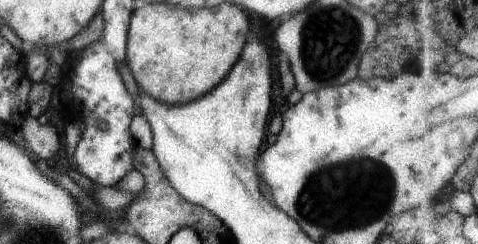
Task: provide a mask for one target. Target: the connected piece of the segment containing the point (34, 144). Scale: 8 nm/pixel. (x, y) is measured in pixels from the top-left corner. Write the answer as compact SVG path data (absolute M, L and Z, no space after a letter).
M25 117L20 126L26 147L38 159L50 160L58 154L60 134L51 123L41 125L37 119Z

